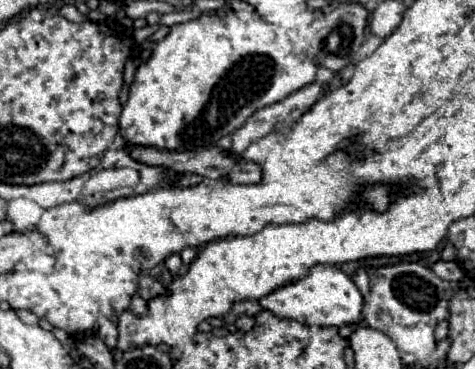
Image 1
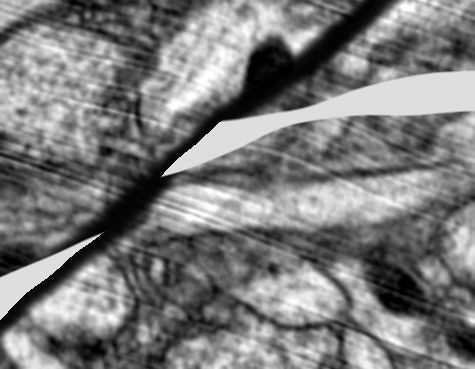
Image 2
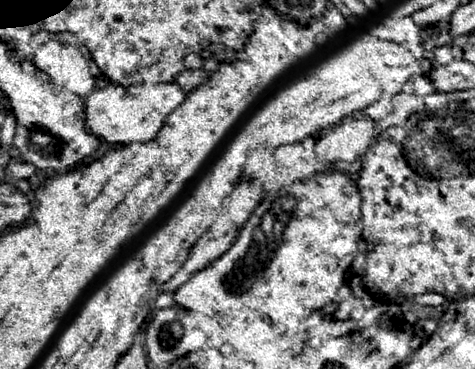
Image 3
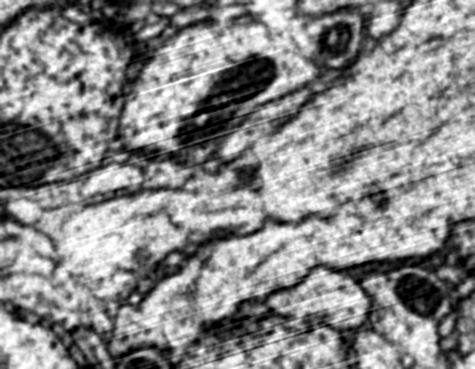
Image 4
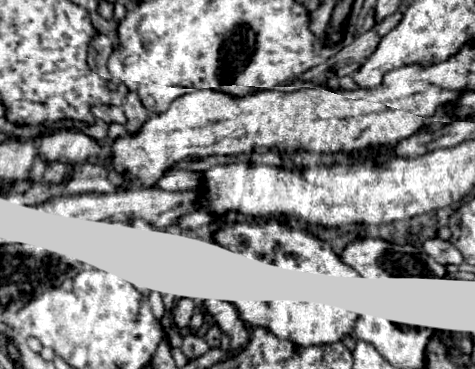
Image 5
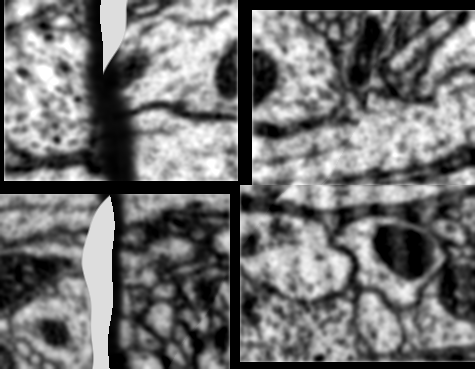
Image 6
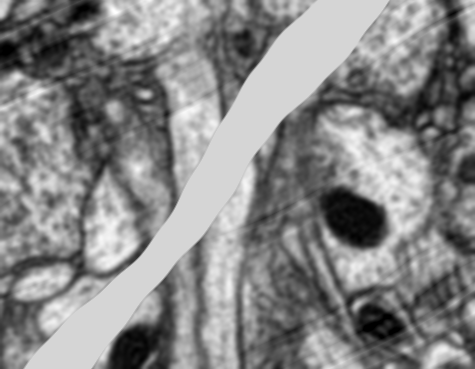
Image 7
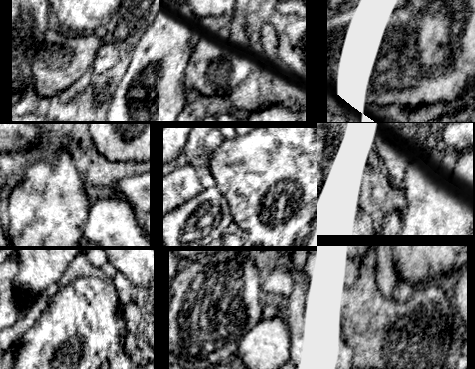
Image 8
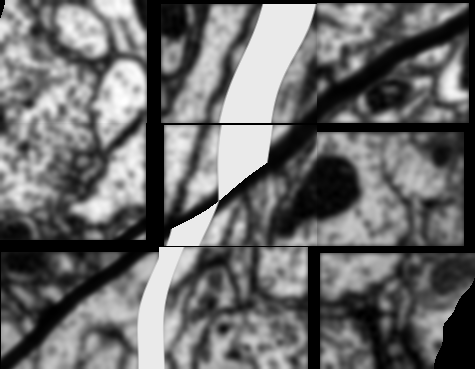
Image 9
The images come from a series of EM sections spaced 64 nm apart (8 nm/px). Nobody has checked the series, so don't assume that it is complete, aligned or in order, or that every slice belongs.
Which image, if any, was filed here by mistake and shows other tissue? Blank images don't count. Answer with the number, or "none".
8

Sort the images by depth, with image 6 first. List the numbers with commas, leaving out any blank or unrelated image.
6, 5, 2, 7, 9, 1, 4, 3

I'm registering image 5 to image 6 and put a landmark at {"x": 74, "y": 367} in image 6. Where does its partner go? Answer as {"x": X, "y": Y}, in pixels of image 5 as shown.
{"x": 86, "y": 365}

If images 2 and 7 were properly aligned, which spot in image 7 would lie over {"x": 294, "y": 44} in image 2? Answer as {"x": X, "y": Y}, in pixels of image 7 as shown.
{"x": 385, "y": 250}

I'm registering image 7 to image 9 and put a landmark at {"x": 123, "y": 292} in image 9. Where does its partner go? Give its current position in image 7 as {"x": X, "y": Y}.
{"x": 183, "y": 25}

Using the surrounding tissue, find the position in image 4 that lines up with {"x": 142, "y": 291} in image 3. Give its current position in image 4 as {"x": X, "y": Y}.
{"x": 347, "y": 86}

